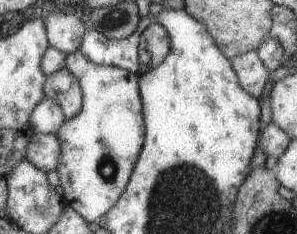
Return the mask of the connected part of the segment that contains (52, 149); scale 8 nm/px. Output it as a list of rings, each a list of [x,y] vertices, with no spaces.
[[[32,133],[25,158],[44,172],[55,170],[60,156],[60,141],[52,133]]]

